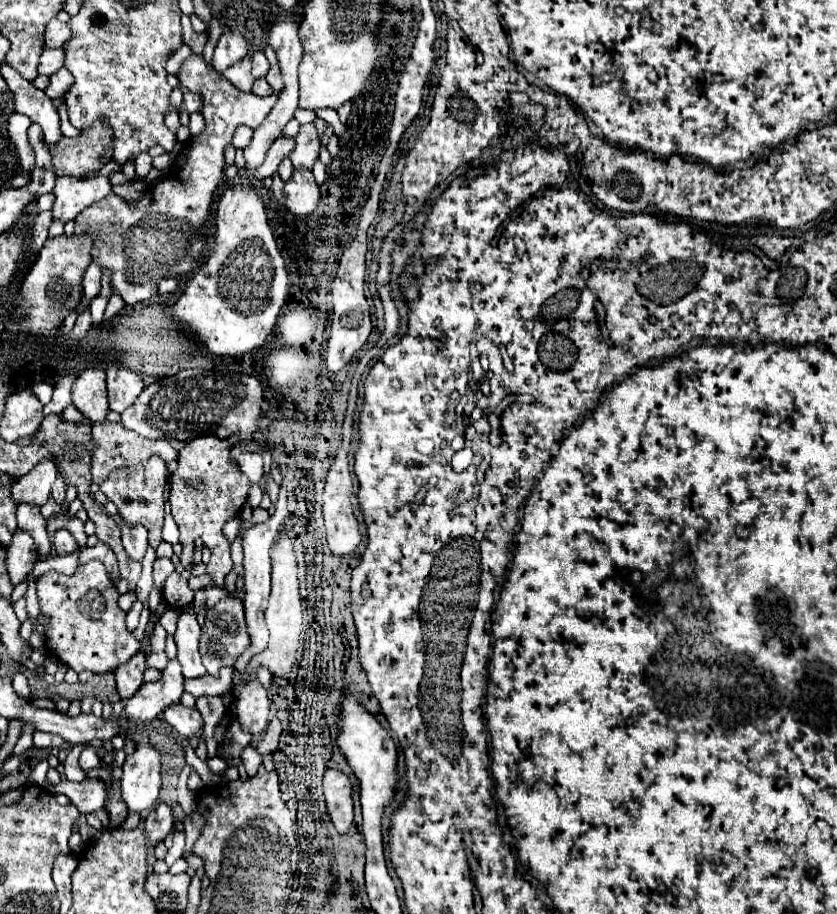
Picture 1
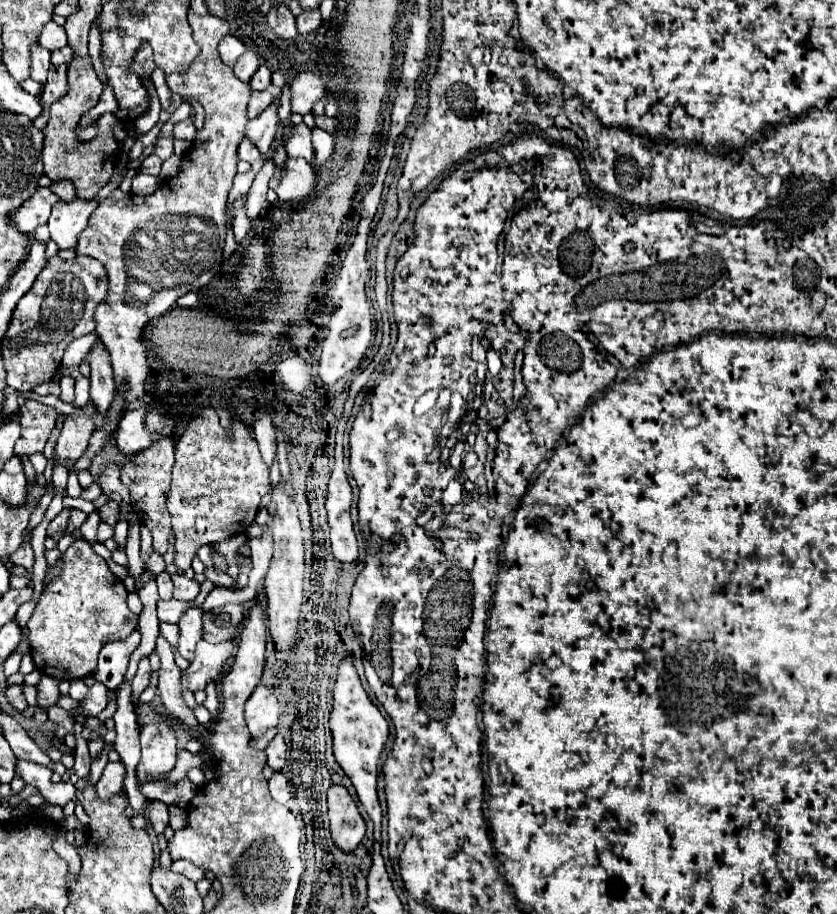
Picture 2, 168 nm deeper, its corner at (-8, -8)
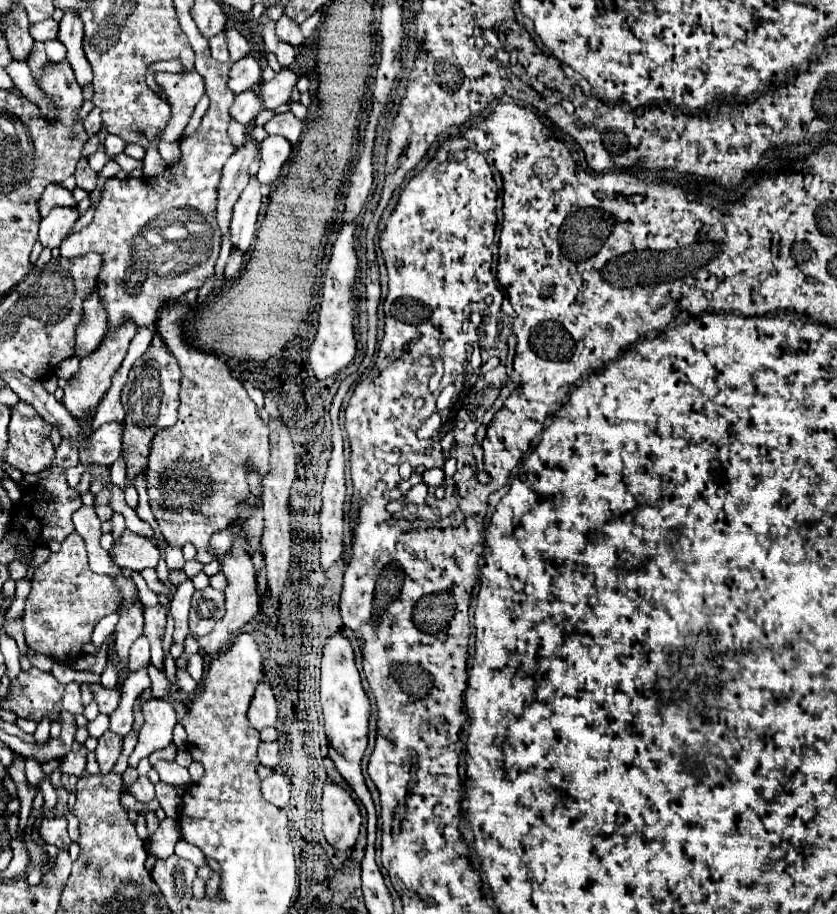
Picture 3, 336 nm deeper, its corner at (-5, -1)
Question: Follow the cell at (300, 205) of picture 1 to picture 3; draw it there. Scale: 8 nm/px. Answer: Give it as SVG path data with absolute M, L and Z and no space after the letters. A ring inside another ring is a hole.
M267 136L259 144L259 160L261 168L257 172L257 178L261 184L275 184L281 168L291 160L293 146L283 136Z

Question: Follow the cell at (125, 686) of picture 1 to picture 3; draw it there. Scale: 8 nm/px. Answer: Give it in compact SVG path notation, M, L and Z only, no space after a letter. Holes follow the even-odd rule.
M141 636L135 640L135 644L131 646L131 656L129 656L129 670L137 672L141 668L145 668L149 664L149 644L147 638Z

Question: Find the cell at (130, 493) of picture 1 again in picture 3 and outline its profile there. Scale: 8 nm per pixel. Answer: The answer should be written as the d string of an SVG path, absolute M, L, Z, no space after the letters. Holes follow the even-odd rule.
M149 346L143 358L139 358L129 372L129 380L121 392L121 402L125 408L123 458L127 466L129 484L135 484L135 478L139 474L145 474L147 454L151 450L151 440L155 438L155 432L169 428L177 420L179 378L181 370L177 366L175 356L171 356L171 352L167 350L167 346Z

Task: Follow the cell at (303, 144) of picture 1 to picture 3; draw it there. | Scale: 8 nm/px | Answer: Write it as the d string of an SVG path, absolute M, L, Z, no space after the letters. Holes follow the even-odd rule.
M283 112L283 114L275 116L273 120L269 120L265 124L265 130L269 134L285 136L287 140L291 140L291 144L297 144L301 140L301 134L303 134L303 122L299 122L293 116L293 112Z

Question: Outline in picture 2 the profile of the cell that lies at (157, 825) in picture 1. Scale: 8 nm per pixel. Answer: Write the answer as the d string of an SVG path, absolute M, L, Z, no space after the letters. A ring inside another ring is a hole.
M152 801L150 811L148 811L148 819L150 819L156 835L164 833L164 827L168 827L168 807L162 801Z

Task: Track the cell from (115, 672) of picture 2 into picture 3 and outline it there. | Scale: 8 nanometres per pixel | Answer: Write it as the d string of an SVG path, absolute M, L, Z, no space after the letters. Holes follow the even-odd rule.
M111 660L107 662L107 666L101 674L101 684L105 688L115 688L115 684L117 684L117 668L115 668L115 664L111 664Z

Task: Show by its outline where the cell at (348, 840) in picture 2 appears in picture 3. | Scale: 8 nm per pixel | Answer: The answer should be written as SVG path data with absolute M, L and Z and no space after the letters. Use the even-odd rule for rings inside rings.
M339 784L323 788L323 832L335 850L351 850L361 828L361 812L349 792Z

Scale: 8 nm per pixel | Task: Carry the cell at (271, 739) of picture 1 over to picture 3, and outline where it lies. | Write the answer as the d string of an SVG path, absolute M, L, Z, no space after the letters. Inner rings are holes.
M261 742L259 744L259 760L263 766L275 768L279 762L279 744L275 742Z

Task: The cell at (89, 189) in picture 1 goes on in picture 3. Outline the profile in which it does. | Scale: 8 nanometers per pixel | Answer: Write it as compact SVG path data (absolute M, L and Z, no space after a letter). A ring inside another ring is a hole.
M53 208L49 216L41 220L41 228L39 228L41 244L49 248L57 248L77 220L79 220L77 208Z

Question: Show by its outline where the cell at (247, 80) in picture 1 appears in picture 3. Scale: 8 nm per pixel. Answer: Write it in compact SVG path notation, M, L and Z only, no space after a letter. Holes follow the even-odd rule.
M229 28L229 30L225 30L225 36L227 36L229 52L231 52L231 62L241 60L241 58L245 58L245 56L251 54L251 46L249 46L249 42L247 42L237 30Z

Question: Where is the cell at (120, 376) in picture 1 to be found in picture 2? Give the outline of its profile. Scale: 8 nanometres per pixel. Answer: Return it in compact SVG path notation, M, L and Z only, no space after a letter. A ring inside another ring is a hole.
M192 9L188 11L188 23L190 23L190 27L194 29L194 39L196 39L196 43L200 43L200 47L202 47L202 55L192 63L192 67L190 67L190 71L186 71L186 75L166 75L166 85L168 85L170 91L178 91L180 97L196 97L196 99L202 103L204 111L206 111L206 121L204 121L204 127L196 133L196 139L194 139L192 149L190 149L190 151L184 155L184 159L182 159L182 171L180 171L176 177L164 181L152 195L134 195L134 193L122 193L120 189L114 189L114 191L96 207L94 215L90 217L90 223L88 223L86 231L82 231L82 235L78 235L78 245L76 245L76 255L90 255L90 257L98 259L100 263L104 263L106 269L108 269L108 295L106 295L106 299L96 307L96 335L98 335L98 339L106 345L106 349L110 351L112 365L114 365L114 379L116 379L118 387L124 385L124 383L130 385L130 389L126 391L126 397L124 397L124 399L126 399L126 409L132 407L138 399L142 399L142 397L146 395L144 381L146 381L150 369L148 369L148 343L146 343L146 337L144 337L144 327L146 327L152 319L164 315L164 313L176 303L178 297L182 297L182 295L186 295L186 293L190 293L190 291L202 289L206 283L210 283L210 279L214 279L214 277L220 273L220 265L222 265L222 261L224 261L224 257L222 257L222 247L224 247L224 239L226 239L226 199L228 199L228 191L232 189L232 179L234 179L234 175L236 175L236 163L238 163L236 149L238 149L240 141L244 139L244 127L246 127L246 123L248 123L248 119L246 119L246 103L248 103L252 91L250 91L248 83L242 83L238 77L234 77L232 69L226 67L226 65L220 61L220 57L218 57L218 43L220 43L220 39L228 33L228 23L222 21L222 19L218 19L218 17L214 17L214 15L198 15L198 13L194 13Z

